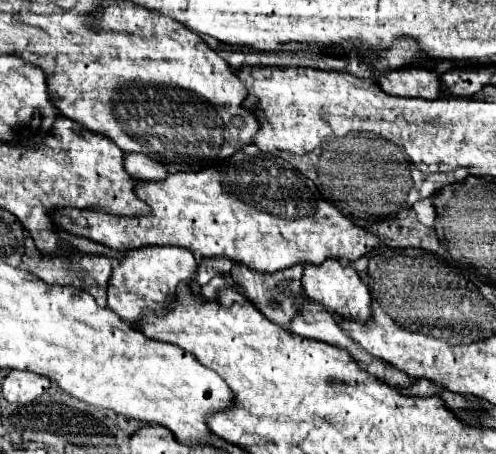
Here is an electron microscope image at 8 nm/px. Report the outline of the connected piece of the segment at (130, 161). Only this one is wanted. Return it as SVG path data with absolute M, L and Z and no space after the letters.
M127 154L123 166L135 180L163 180L167 176L165 166L145 154Z

